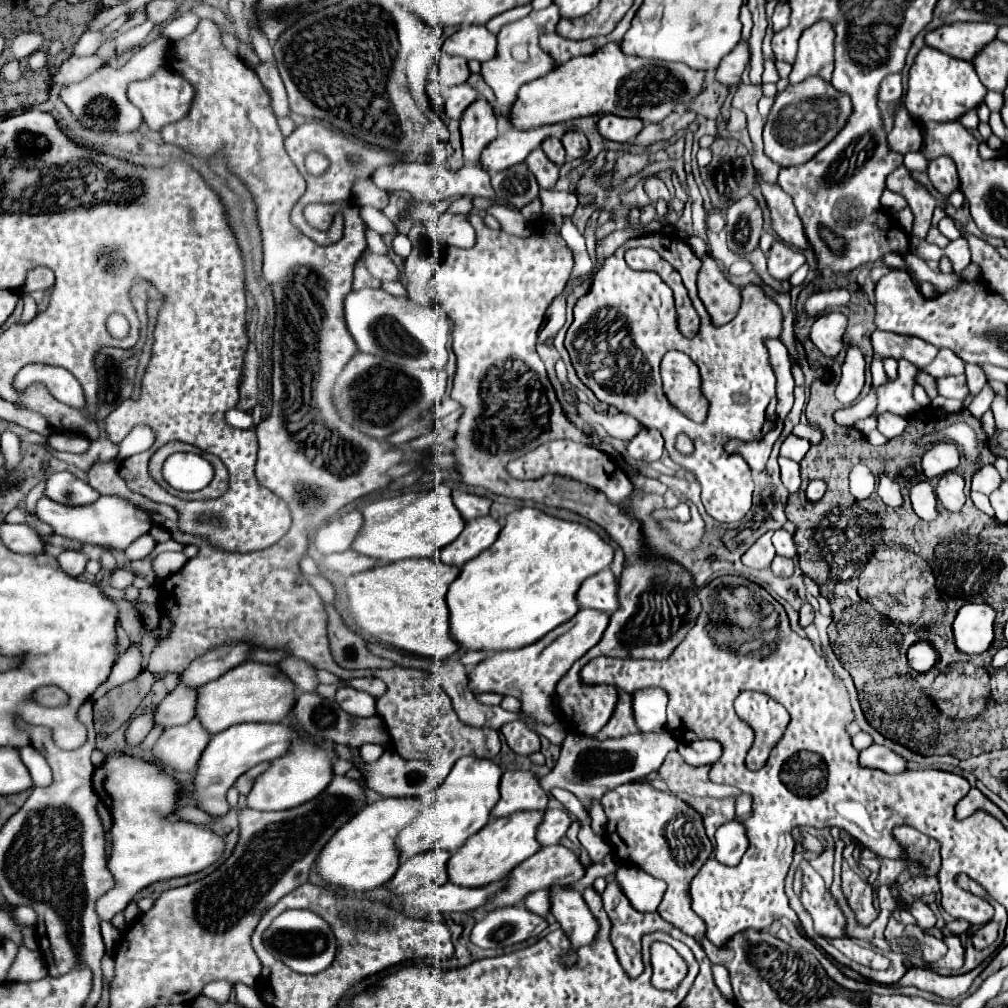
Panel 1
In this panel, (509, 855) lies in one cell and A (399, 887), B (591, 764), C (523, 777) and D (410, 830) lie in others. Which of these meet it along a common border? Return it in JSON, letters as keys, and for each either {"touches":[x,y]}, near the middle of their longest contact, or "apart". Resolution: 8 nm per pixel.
{"A":{"touches":[446,869]},"B":"apart","C":{"touches":[517,812]},"D":{"touches":[469,837]}}

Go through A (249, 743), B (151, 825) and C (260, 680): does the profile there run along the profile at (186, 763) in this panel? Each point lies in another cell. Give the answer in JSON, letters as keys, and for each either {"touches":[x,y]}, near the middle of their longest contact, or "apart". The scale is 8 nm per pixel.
{"A":{"touches":[201,753]},"B":{"touches":[160,767]},"C":{"touches":[202,726]}}

